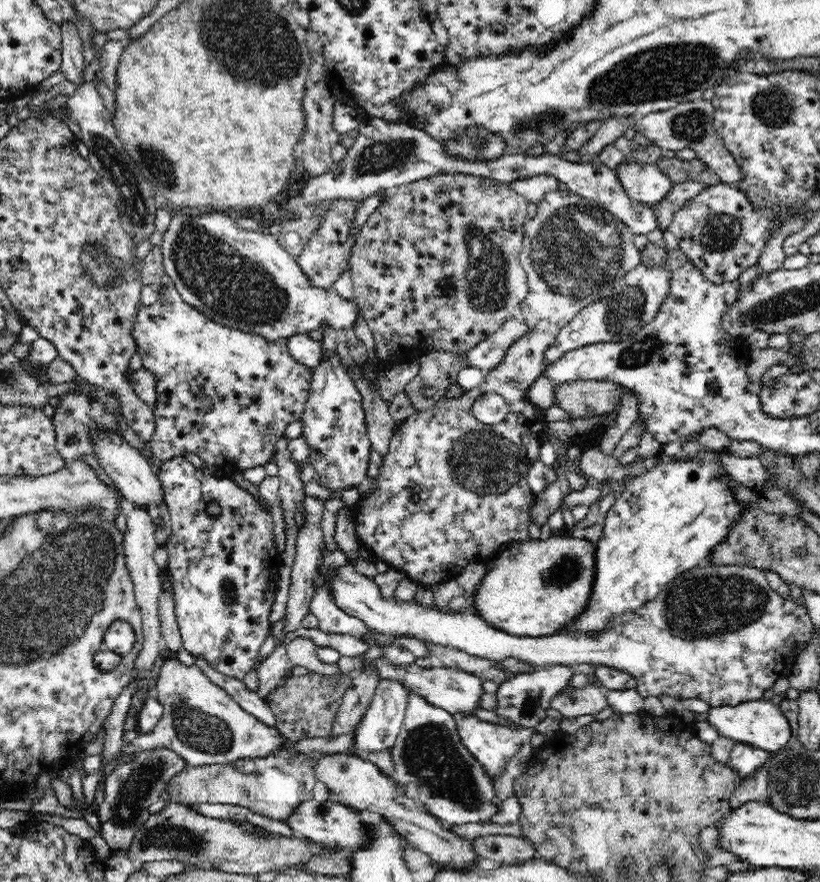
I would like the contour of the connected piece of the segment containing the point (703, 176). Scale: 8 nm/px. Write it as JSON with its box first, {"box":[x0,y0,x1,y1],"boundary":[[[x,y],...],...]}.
{"box":[655,158,721,187],"boundary":[[[660,158],[655,162],[657,168],[672,179],[673,183],[686,181],[706,183],[707,187],[721,182],[714,171],[698,159],[680,160],[680,158]]]}

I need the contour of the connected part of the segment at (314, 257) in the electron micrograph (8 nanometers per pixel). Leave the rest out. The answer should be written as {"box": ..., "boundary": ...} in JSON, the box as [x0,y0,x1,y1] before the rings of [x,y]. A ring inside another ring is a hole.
{"box":[295,198,363,287],"boundary":[[[348,198],[328,202],[332,205],[322,216],[319,227],[311,234],[304,250],[300,251],[300,256],[295,256],[295,260],[310,277],[310,283],[314,287],[332,287],[344,271],[350,270],[352,246],[356,244],[356,235],[350,233],[352,232],[352,220],[356,216],[356,209],[360,208],[363,202],[363,200],[349,200]]]}

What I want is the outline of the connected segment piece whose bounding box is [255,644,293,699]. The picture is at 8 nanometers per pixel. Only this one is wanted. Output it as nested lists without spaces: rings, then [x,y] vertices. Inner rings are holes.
[[[285,644],[277,645],[274,651],[260,663],[260,668],[255,670],[258,673],[258,690],[260,698],[266,698],[274,688],[281,686],[290,676],[293,664],[287,657]]]

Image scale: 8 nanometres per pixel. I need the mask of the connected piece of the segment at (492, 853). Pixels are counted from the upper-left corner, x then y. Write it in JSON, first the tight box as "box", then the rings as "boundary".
{"box":[472,836,534,864],"boundary":[[[480,836],[472,840],[479,858],[495,860],[499,864],[520,864],[534,859],[534,845],[524,837]]]}

